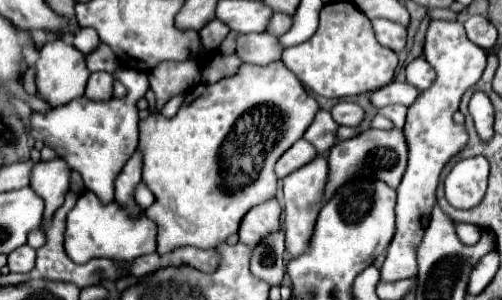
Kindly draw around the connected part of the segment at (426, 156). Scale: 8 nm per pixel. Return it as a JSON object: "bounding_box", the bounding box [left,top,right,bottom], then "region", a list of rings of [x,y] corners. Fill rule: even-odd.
{"bounding_box":[380,19,486,283],"region":[[[430,19],[424,57],[436,71],[436,81],[430,89],[422,91],[418,99],[408,107],[408,117],[404,125],[404,137],[408,141],[408,167],[398,185],[396,203],[396,233],[388,247],[386,261],[380,269],[380,279],[386,283],[416,277],[416,247],[430,223],[432,205],[436,203],[436,185],[442,167],[452,155],[456,155],[468,141],[464,125],[456,125],[452,115],[458,111],[462,95],[478,83],[486,67],[486,51],[466,37],[464,25],[460,21],[440,21]]]}

